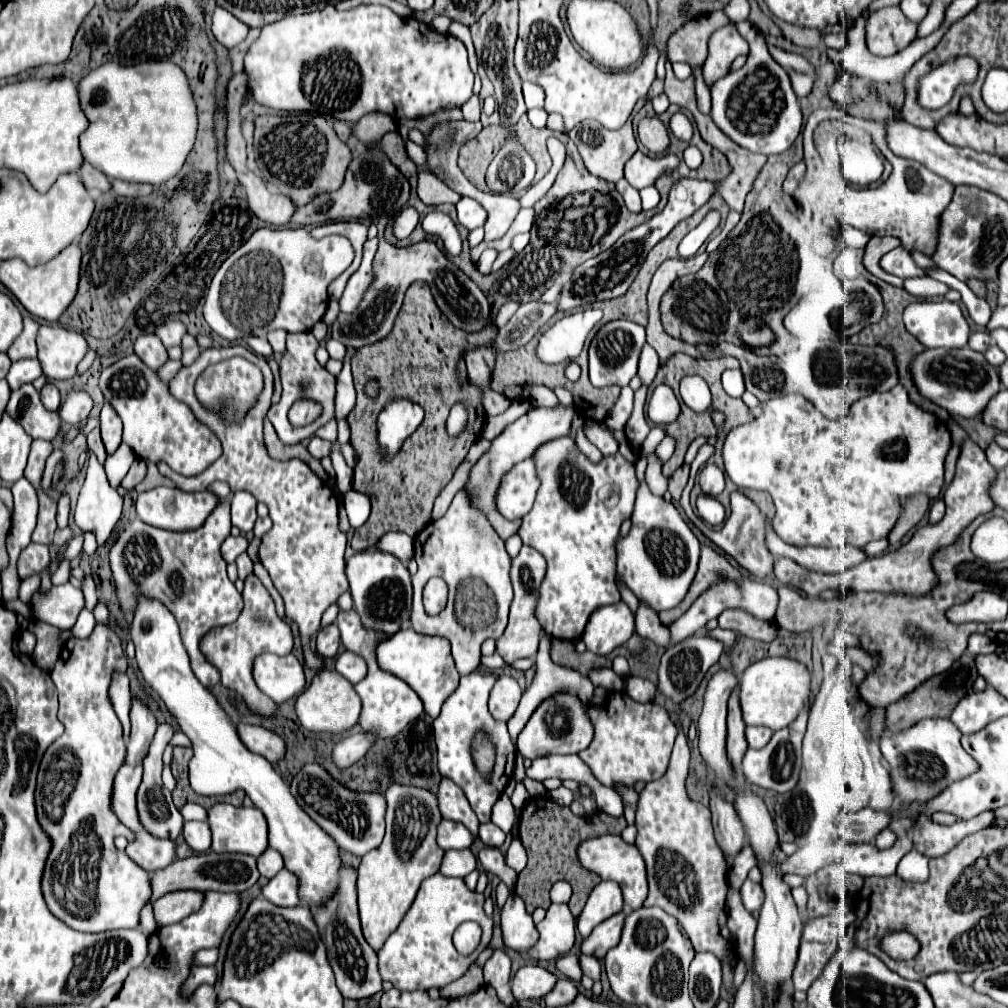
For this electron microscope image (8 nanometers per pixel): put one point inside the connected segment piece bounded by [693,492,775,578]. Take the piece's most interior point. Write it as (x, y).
(742, 535)

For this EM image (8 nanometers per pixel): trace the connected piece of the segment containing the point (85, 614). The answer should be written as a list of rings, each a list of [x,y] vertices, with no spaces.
[[[83,610],[83,612],[79,614],[77,624],[73,626],[71,632],[73,632],[75,638],[89,638],[91,632],[93,632],[93,628],[95,628],[95,624],[97,624],[95,616],[93,616],[89,610]]]

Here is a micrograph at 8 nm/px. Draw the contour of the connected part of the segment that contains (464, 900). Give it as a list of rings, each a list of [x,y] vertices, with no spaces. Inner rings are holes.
[[[437,872],[421,882],[413,906],[405,914],[399,928],[385,940],[383,948],[379,950],[379,974],[383,980],[389,980],[393,988],[403,992],[443,988],[445,984],[463,976],[471,962],[487,948],[491,940],[491,928],[493,922],[483,912],[483,894],[471,892],[463,878],[449,878]],[[465,920],[473,920],[483,928],[481,944],[469,956],[461,956],[451,940],[457,926]]]

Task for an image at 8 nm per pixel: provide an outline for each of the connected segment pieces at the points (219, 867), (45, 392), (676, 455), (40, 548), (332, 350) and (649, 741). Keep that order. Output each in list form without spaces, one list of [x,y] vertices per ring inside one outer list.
[[[205,852],[205,854],[197,854],[191,858],[183,858],[183,860],[175,860],[173,864],[169,864],[163,870],[155,870],[149,874],[151,876],[151,898],[149,902],[143,906],[141,910],[141,922],[139,922],[139,930],[149,936],[157,930],[155,922],[153,922],[153,914],[151,914],[151,904],[175,890],[219,890],[219,892],[243,892],[249,890],[257,880],[259,880],[259,870],[255,864],[253,856],[247,854],[215,854],[215,852]]]
[[[47,382],[43,388],[41,388],[41,402],[47,410],[57,410],[59,404],[61,404],[61,394],[57,390],[57,386],[53,382]]]
[[[679,398],[679,404],[681,404],[679,418],[671,424],[661,426],[667,432],[667,436],[675,438],[675,452],[669,458],[669,462],[663,466],[663,474],[667,478],[683,464],[683,456],[685,456],[685,450],[687,450],[691,440],[695,440],[697,436],[717,436],[717,428],[713,426],[713,418],[711,418],[713,412],[695,414],[693,410],[689,410],[681,402],[681,398]]]
[[[31,542],[19,556],[17,562],[17,572],[21,578],[33,576],[33,574],[41,574],[51,562],[51,554],[49,554],[49,546],[43,544],[35,544]]]
[[[327,338],[327,352],[335,360],[341,360],[341,362],[345,360],[345,346],[333,338]]]
[[[611,690],[601,708],[585,704],[589,720],[593,722],[593,742],[585,748],[579,758],[589,766],[593,776],[603,786],[623,784],[635,788],[637,782],[659,780],[669,764],[677,728],[671,722],[667,710],[655,702],[635,702],[625,690]]]

